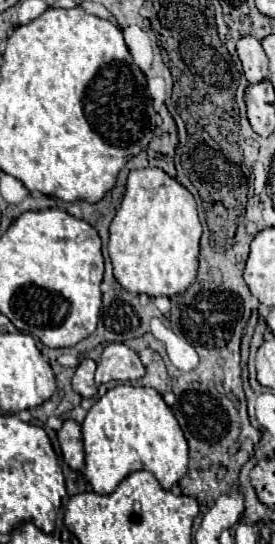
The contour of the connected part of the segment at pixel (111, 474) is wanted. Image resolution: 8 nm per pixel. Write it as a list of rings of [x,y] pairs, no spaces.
[[[114,386],[86,414],[82,422],[86,452],[84,474],[98,494],[110,494],[134,470],[148,470],[162,488],[170,490],[188,470],[188,444],[178,420],[154,388]]]

